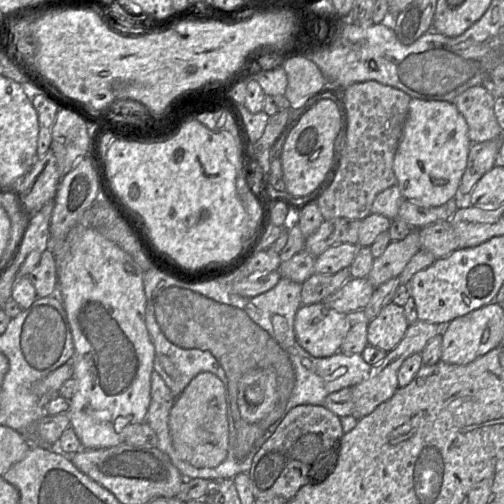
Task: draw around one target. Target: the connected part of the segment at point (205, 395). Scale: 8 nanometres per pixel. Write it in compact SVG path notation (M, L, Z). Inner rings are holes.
M201 372L176 397L169 416L169 432L179 459L196 468L214 468L228 454L227 390L215 374Z

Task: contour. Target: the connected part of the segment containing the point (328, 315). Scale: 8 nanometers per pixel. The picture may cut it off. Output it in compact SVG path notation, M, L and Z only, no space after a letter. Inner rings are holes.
M323 302L302 305L295 317L296 340L309 354L329 357L340 351L347 333L347 314Z

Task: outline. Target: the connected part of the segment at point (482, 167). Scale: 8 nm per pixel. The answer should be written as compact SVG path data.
M492 139L471 144L467 165L458 187L460 196L468 197L478 180L495 166L500 140Z

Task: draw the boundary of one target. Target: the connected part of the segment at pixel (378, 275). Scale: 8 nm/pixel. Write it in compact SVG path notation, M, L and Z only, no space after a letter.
M413 228L404 239L391 241L383 254L374 259L368 280L377 288L392 278L398 278L420 249L420 229Z

